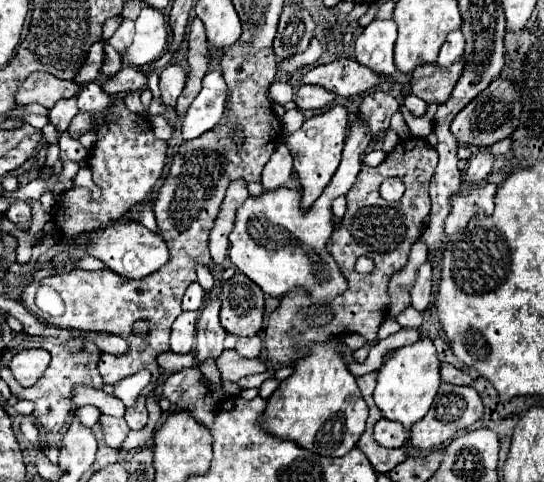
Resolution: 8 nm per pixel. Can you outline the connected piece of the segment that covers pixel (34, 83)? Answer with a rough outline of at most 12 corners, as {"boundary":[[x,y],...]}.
{"boundary":[[32,72],[16,94],[20,106],[52,108],[76,96],[76,82]]}

